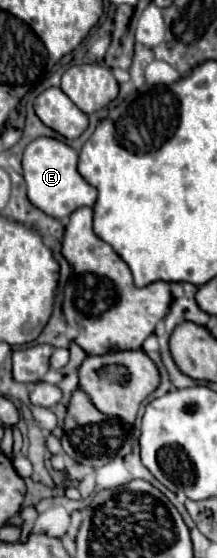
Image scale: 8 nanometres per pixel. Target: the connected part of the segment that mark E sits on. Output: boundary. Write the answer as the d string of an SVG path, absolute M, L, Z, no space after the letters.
M36 138L32 140L22 158L24 180L28 186L28 200L48 216L56 220L66 220L76 208L92 206L96 202L96 188L90 186L76 170L78 152L56 138Z

